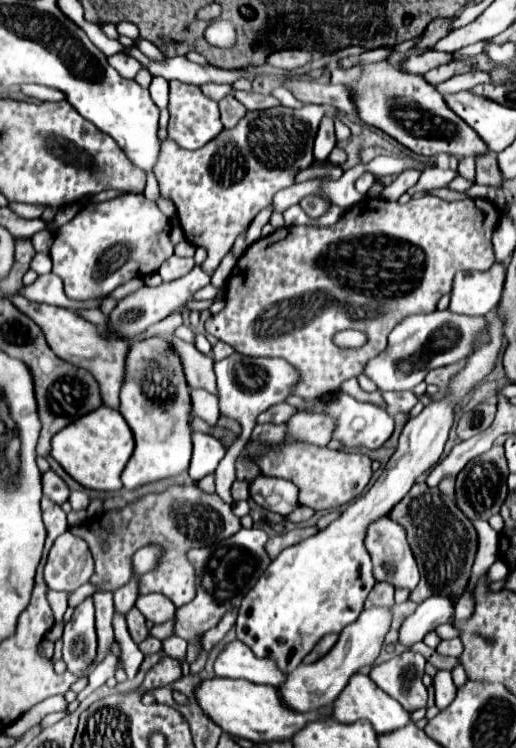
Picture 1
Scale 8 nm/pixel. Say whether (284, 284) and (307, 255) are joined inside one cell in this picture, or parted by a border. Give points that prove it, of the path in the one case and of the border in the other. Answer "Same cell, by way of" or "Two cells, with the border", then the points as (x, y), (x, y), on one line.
Same cell, by way of (301, 284)

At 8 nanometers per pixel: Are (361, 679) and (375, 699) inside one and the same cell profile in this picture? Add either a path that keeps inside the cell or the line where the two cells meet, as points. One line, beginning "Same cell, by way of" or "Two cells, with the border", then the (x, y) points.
Same cell, by way of (366, 689)

